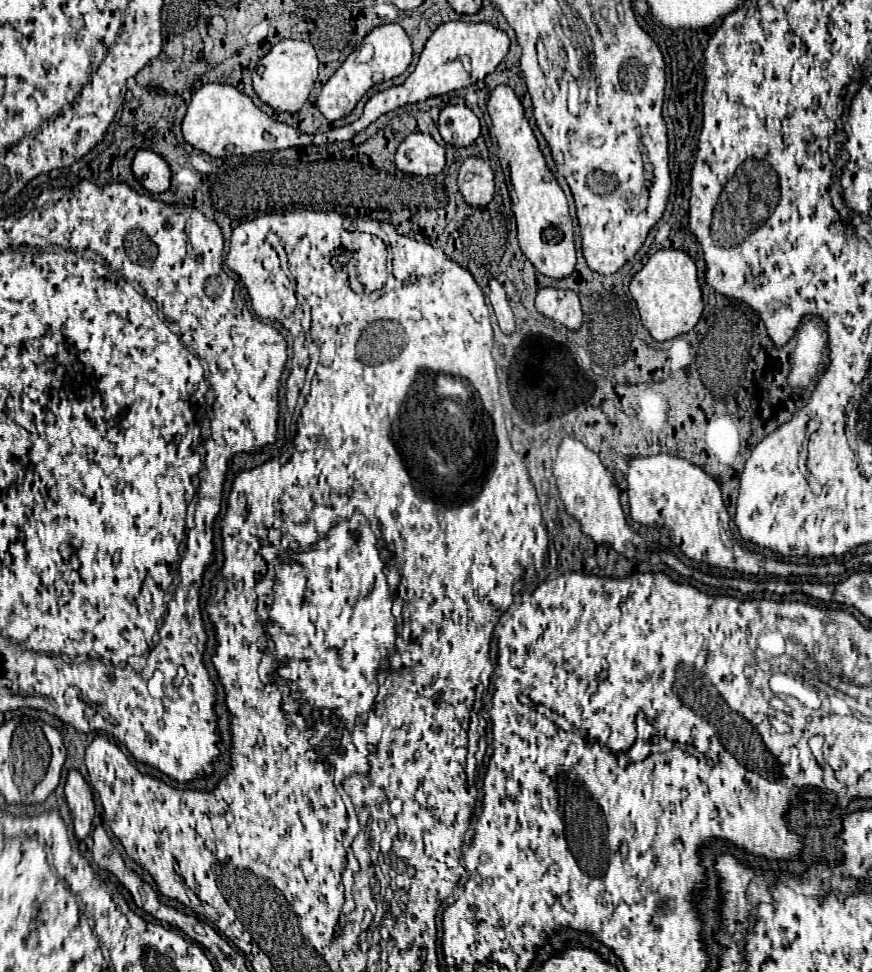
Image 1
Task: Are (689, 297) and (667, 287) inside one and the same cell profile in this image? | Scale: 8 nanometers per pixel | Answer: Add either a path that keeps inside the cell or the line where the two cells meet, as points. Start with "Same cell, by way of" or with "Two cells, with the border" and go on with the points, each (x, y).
Same cell, by way of (678, 293)

